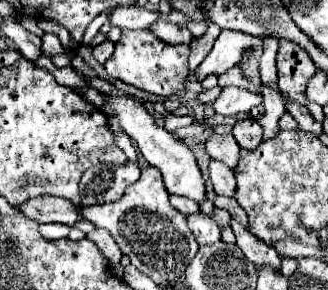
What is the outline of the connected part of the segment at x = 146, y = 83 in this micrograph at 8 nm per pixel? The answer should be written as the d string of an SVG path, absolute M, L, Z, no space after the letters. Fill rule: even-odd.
M123 30L121 40L115 44L113 56L105 62L105 70L113 78L119 78L139 90L165 98L185 86L185 80L189 76L187 58L189 46L185 44L183 46L165 44L161 40L155 40L155 36L149 30Z

